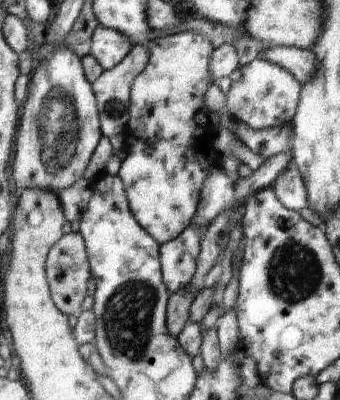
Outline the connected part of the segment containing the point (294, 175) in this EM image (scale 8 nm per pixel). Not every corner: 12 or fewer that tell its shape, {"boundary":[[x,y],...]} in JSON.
{"boundary":[[293,161],[274,181],[274,193],[293,211],[307,207],[307,191]]}

